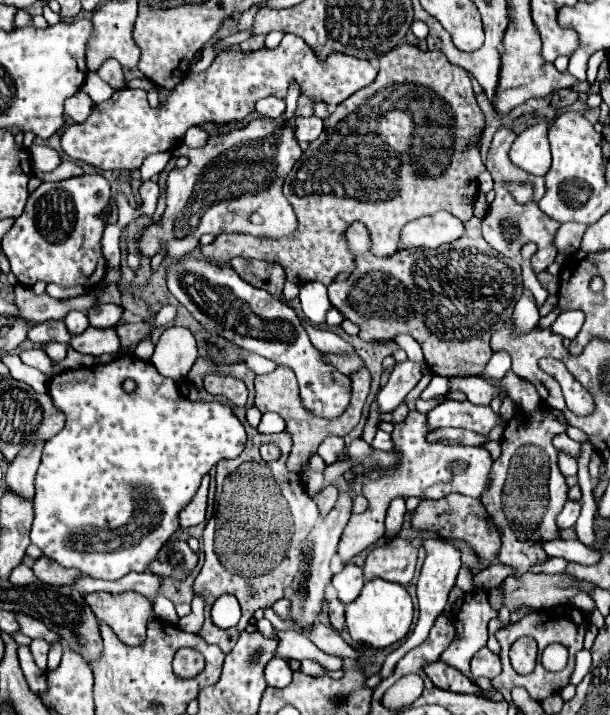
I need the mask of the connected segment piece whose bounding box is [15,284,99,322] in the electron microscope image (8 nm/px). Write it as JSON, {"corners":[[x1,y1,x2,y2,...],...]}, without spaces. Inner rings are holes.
{"corners":[[17,284,15,286,15,304,19,308,19,318,29,322,45,322,45,320,61,320,71,310,87,312,95,304,95,296,99,292,93,290,91,294,69,298,69,300,55,300,49,294,35,294,33,288]]}

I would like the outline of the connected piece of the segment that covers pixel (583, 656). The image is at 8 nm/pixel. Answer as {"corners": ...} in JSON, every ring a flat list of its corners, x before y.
{"corners":[[589,650,577,652,577,656,575,656,575,668,573,668,573,676,569,678,569,684,577,686,583,680,583,676,589,672,589,668,591,668,591,654,589,654]]}

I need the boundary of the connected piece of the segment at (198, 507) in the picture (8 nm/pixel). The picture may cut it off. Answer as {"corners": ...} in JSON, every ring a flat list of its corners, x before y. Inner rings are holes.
{"corners":[[205,476,205,478,201,480,201,486,199,486,197,494,193,496,193,502,189,502,189,504,179,512,181,528,189,528,189,526,195,526,195,524,199,524,199,522,205,520,207,488,209,488,209,476]]}

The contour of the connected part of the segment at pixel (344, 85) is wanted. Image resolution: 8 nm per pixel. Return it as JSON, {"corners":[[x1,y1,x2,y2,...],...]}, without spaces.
{"corners":[[285,34,281,44,277,48,273,48,273,50,259,48,259,50,245,52,245,54,243,52,231,52,231,50,221,52,205,72,185,76,159,102,159,108,149,106,145,90,133,90,133,88,117,90,111,100,101,102,101,104,95,106,89,120,85,120,83,124,73,124,63,132,61,148,73,160,91,164,91,166,101,168,101,170,133,170,133,168,139,168,141,162,149,154,171,152,175,146,179,146,183,142,185,132,191,126,199,126,199,124,205,124,205,122,237,124,237,122,245,120,255,110,257,100,267,98,267,96,285,98,293,80,299,84,299,92,303,96,307,96,311,102,321,100,321,102,325,102,329,106,337,106,343,100,347,100,351,94,355,94,357,90,369,86,375,80,375,76,377,76,377,70,367,60,359,60,359,58,353,58,353,56,347,56,347,54,341,54,341,52,333,52,325,60,319,60,319,56,313,52,313,48,309,48,305,44,305,40,301,40,295,34]]}

